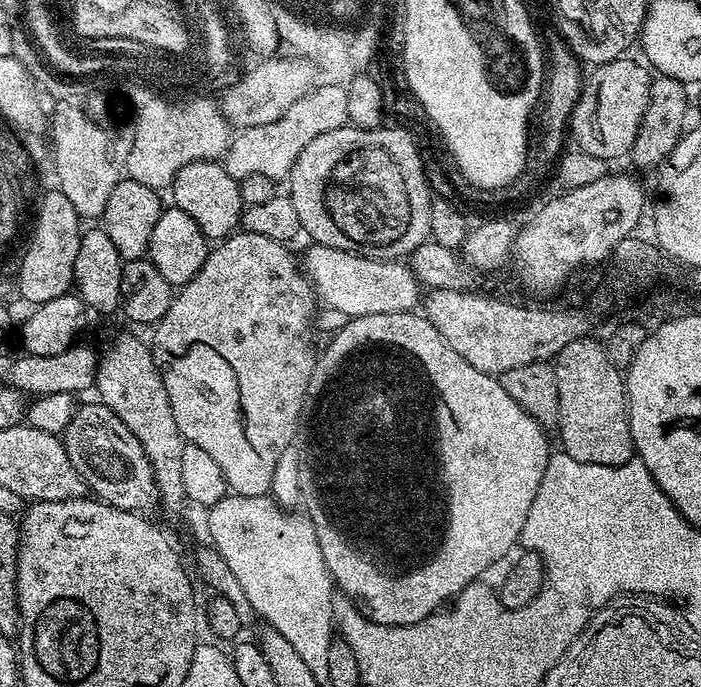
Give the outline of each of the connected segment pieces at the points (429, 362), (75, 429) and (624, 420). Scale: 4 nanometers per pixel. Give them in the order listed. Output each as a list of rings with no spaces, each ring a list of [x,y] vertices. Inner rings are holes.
[[[415,311],[400,313],[366,314],[365,317],[354,317],[344,322],[336,332],[336,337],[319,353],[316,368],[312,371],[308,393],[304,399],[304,409],[300,412],[298,429],[298,449],[300,452],[300,483],[302,485],[302,504],[307,509],[306,515],[312,521],[318,534],[318,546],[322,546],[322,558],[332,575],[332,583],[348,599],[354,600],[360,613],[375,624],[393,624],[406,626],[422,622],[427,616],[439,612],[449,602],[475,580],[481,579],[487,568],[492,568],[515,544],[522,540],[522,525],[526,523],[526,514],[534,503],[534,494],[542,486],[542,474],[546,474],[546,462],[550,455],[548,436],[545,425],[539,424],[510,394],[506,394],[503,383],[497,377],[482,370],[474,370],[438,334],[438,330],[423,314]],[[368,540],[374,544],[386,544],[386,548],[400,548],[410,544],[438,544],[438,554],[430,556],[428,566],[415,575],[407,578],[382,578],[376,568],[372,568],[360,556],[360,548],[368,548]]]
[[[99,402],[81,403],[63,430],[62,439],[66,454],[85,485],[91,491],[93,488],[96,491],[93,493],[104,503],[127,512],[148,510],[144,508],[157,503],[156,479],[150,458],[146,458],[142,442],[130,434],[126,422],[122,422],[114,410]]]
[[[592,339],[575,340],[570,346],[562,346],[554,361],[560,407],[559,447],[578,462],[622,466],[634,456],[626,380],[621,369],[610,362],[603,343]]]

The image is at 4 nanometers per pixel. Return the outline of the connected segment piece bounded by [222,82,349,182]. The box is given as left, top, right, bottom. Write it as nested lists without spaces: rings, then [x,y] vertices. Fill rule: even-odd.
[[[343,83],[322,84],[321,88],[313,87],[277,121],[233,135],[222,157],[224,169],[239,181],[252,174],[268,175],[277,182],[291,177],[294,162],[298,162],[298,154],[302,154],[302,150],[306,150],[306,146],[310,146],[318,134],[326,134],[326,130],[338,130],[349,123],[347,87]]]

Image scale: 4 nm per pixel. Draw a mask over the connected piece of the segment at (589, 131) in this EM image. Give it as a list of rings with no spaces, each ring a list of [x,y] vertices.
[[[628,59],[595,65],[583,81],[581,96],[571,116],[570,136],[576,139],[575,147],[609,162],[615,162],[619,156],[627,157],[631,153],[642,114],[646,114],[650,100],[653,77],[648,76],[649,69],[639,59]]]

